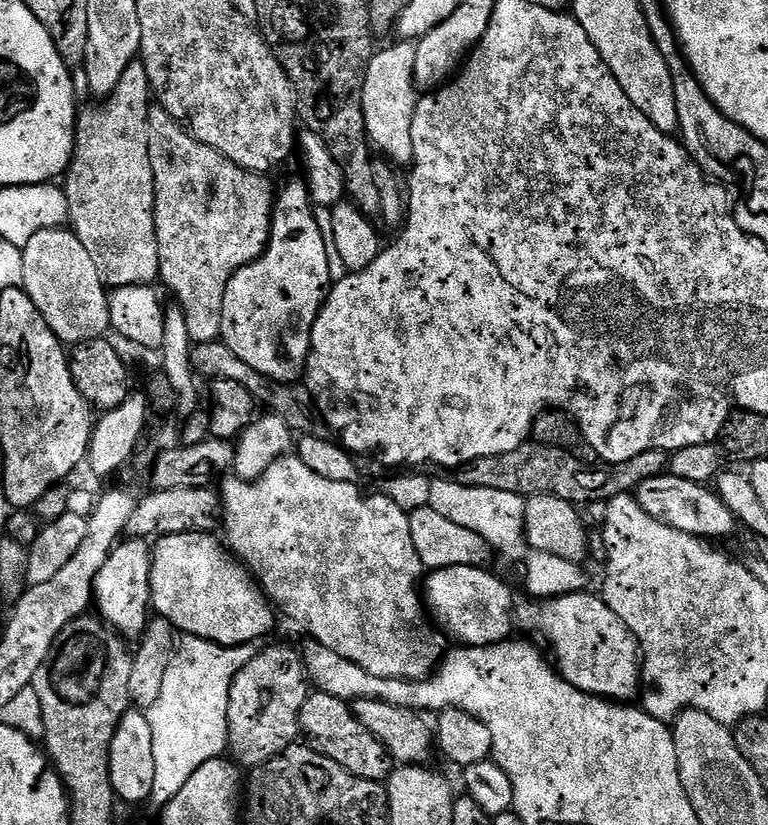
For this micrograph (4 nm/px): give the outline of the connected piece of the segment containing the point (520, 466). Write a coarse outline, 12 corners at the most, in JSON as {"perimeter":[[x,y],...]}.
{"perimeter":[[529,442],[455,469],[467,488],[603,505],[665,475],[669,453],[587,464]]}

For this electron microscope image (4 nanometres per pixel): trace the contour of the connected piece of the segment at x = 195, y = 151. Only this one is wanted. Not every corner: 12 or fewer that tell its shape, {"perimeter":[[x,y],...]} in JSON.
{"perimeter":[[150,110],[159,279],[193,345],[268,248],[274,188]]}

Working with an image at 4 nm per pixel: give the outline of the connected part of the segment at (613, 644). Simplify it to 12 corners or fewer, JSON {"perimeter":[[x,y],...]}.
{"perimeter":[[591,591],[537,599],[520,624],[591,696],[642,692],[635,634]]}

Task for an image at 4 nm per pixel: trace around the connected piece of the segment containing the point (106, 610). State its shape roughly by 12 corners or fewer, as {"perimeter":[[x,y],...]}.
{"perimeter":[[121,539],[98,570],[105,624],[139,638],[150,619],[152,550]]}

